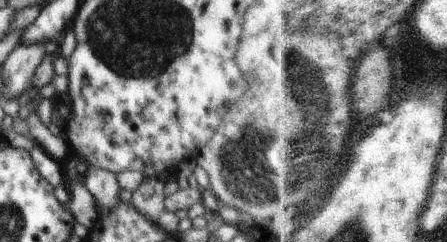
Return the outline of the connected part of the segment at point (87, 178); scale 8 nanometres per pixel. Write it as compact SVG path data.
M90 166L88 172L84 175L84 186L95 198L99 208L112 210L122 202L117 175L109 170Z

